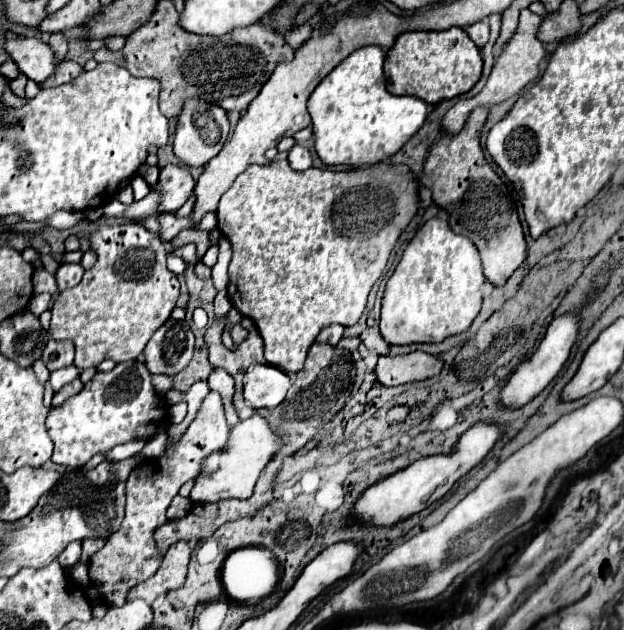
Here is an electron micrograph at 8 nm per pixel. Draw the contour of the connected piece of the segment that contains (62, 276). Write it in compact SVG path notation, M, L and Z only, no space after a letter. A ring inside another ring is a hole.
M66 263L66 265L60 265L58 271L56 271L56 283L58 283L58 289L64 291L64 289L70 289L74 285L80 283L84 275L84 269L80 263Z

